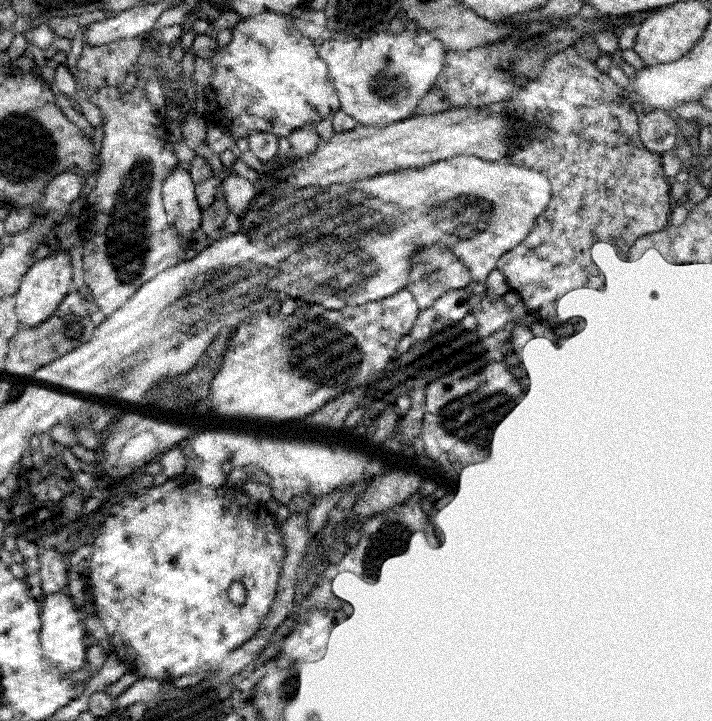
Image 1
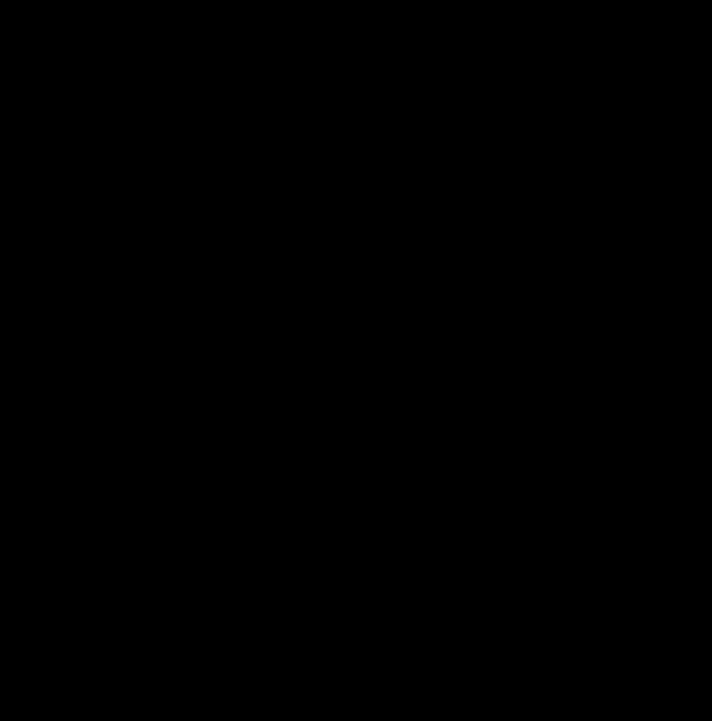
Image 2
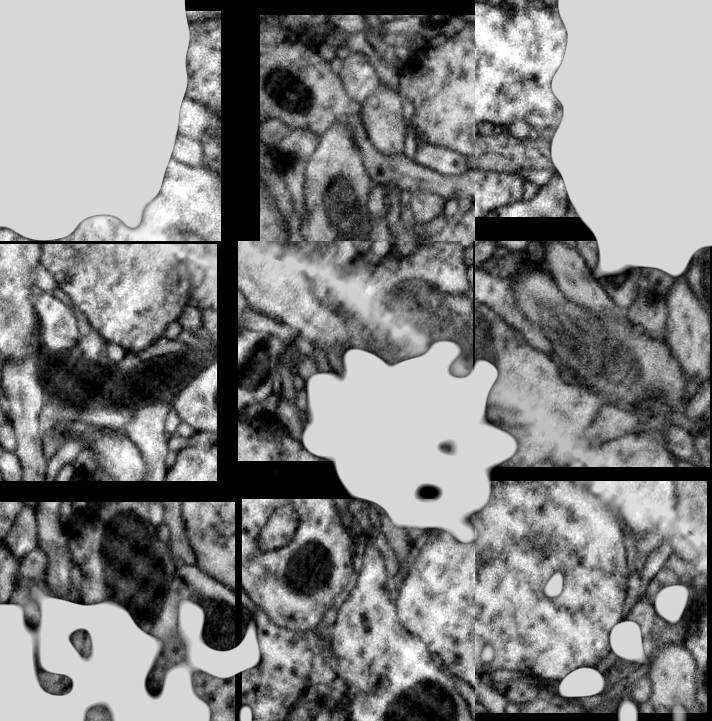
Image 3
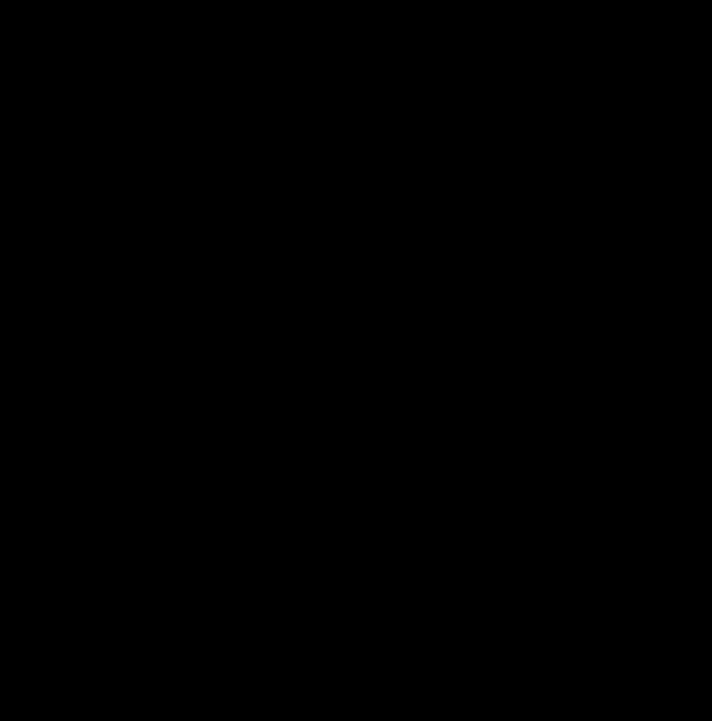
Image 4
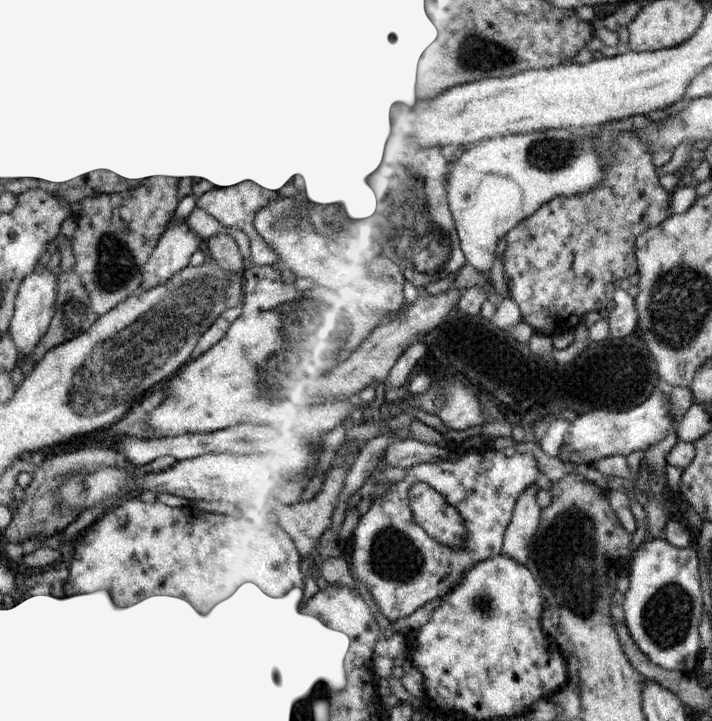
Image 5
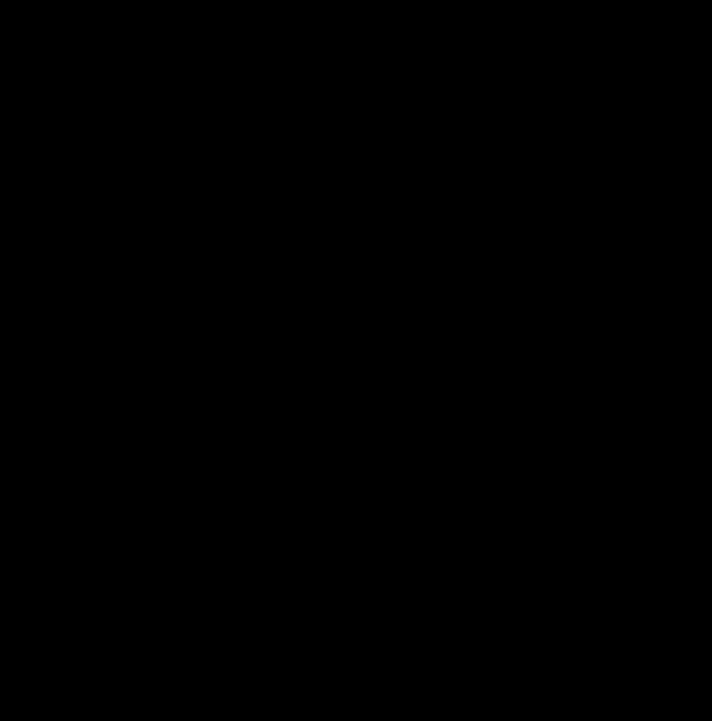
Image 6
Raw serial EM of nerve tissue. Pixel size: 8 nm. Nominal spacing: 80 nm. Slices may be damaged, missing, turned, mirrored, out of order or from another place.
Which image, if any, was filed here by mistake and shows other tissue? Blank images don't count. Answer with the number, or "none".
none

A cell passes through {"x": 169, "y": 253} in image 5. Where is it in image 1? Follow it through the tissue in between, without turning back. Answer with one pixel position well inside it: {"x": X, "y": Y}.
{"x": 179, "y": 190}

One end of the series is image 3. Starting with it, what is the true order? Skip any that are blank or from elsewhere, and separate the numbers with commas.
3, 5, 1

